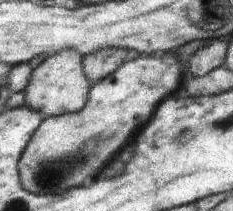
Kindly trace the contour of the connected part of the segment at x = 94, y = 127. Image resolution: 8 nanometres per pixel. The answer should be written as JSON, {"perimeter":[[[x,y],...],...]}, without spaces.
{"perimeter":[[[176,54],[130,57],[110,76],[95,83],[89,92],[89,103],[81,111],[42,120],[18,161],[22,188],[36,195],[54,195],[72,186],[90,186],[96,174],[130,142],[178,84],[180,62]]]}

